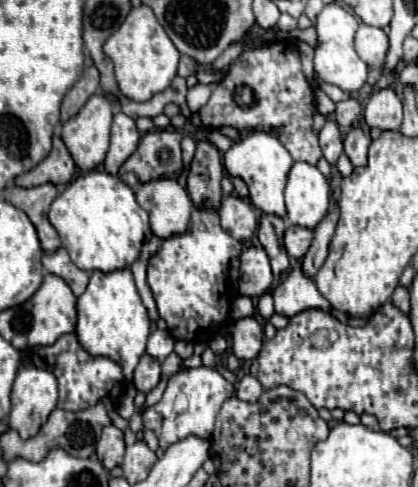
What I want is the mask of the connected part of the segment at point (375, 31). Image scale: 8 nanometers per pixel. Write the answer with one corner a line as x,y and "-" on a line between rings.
360,23
354,37
354,47
364,63
368,63
370,67
382,67
388,51
388,35
378,27

